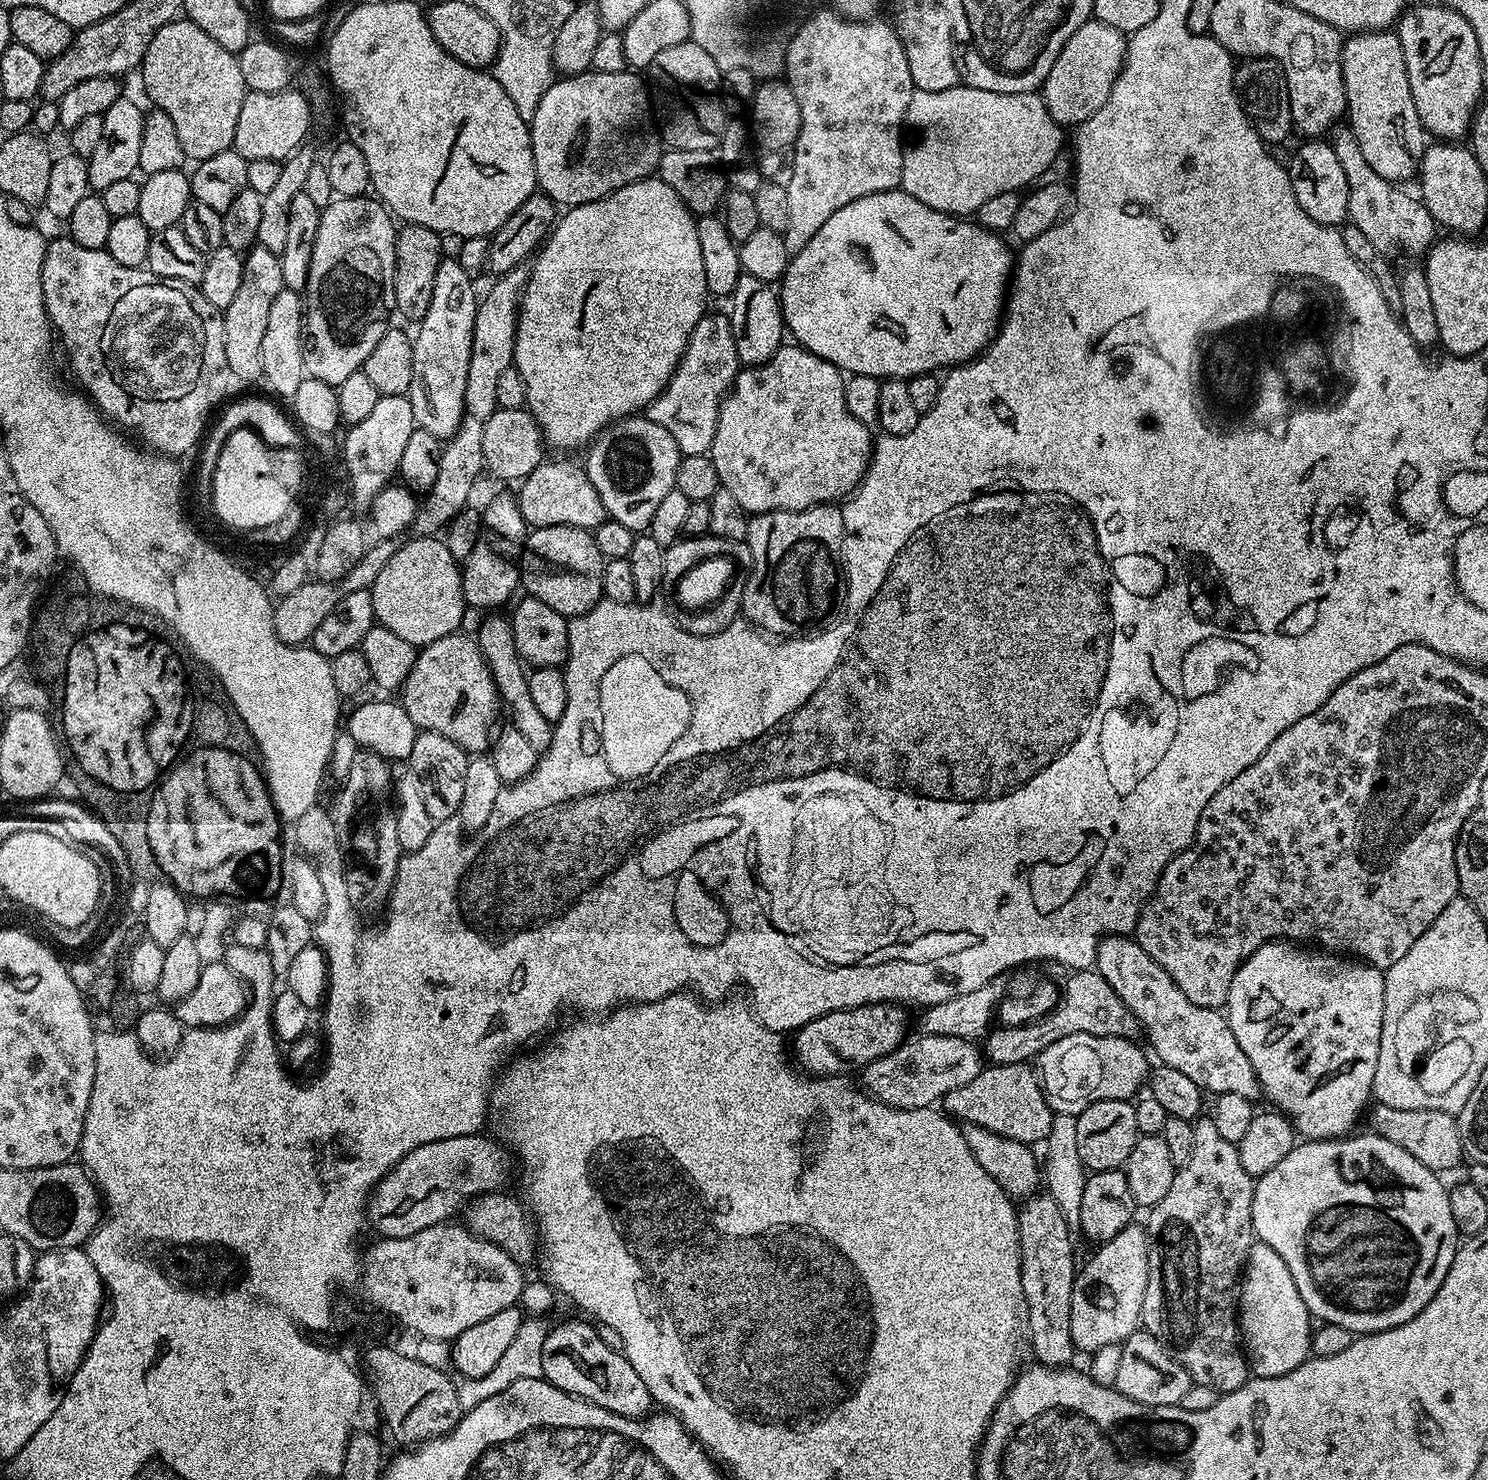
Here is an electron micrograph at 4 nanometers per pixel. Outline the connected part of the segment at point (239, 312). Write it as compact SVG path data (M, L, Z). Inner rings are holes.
M253 246L244 256L242 282L230 306L222 310L222 343L226 346L229 373L240 380L257 380L262 377L262 337L266 334L266 321L270 318L270 305L284 289L279 255L265 248Z

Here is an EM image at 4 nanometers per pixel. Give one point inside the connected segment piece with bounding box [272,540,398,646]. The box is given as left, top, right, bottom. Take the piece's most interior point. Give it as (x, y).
(295, 616)

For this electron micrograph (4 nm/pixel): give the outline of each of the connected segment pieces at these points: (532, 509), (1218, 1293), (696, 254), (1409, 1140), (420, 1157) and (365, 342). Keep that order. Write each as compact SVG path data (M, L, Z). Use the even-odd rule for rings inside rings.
M545 459L525 480L519 481L520 513L529 529L546 526L578 526L595 530L603 520L609 519L607 510L598 498L598 490L590 482L587 471L568 460Z
M1210 1118L1193 1123L1194 1143L1190 1158L1177 1167L1174 1183L1162 1202L1147 1213L1148 1224L1148 1285L1140 1311L1143 1331L1164 1343L1188 1371L1193 1384L1210 1386L1218 1393L1238 1390L1250 1378L1250 1369L1242 1351L1238 1327L1238 1285L1242 1280L1248 1251L1254 1243L1252 1230L1252 1199L1254 1177L1242 1170L1235 1144L1226 1142Z
M658 178L635 180L634 183L622 186L602 200L573 204L565 212L568 213L565 216L563 213L555 221L538 255L531 261L528 281L523 292L520 293L512 363L518 370L518 374L522 374L522 382L526 382L526 407L544 435L545 445L549 449L580 447L583 449L608 425L626 416L643 413L649 402L658 398L658 394L670 382L690 342L690 334L694 326L698 326L698 322L704 317L706 311L704 303L709 303L710 297L706 286L706 274L702 270L702 249L698 247L697 217L684 205L682 198L678 198L678 194L674 194L674 190L666 186L666 182Z
M1376 1102L1371 1105L1366 1116L1373 1133L1394 1146L1402 1146L1406 1154L1414 1154L1422 1166L1437 1174L1445 1174L1465 1159L1464 1143L1460 1141L1460 1126L1457 1117L1442 1110L1398 1110L1394 1106ZM1372 1112L1372 1113L1371 1113Z
M484 1134L475 1136L455 1136L442 1138L438 1142L426 1142L426 1146L418 1146L410 1150L398 1163L383 1176L368 1198L366 1220L377 1233L377 1237L386 1240L410 1238L410 1234L418 1234L418 1230L426 1230L435 1224L442 1224L453 1219L452 1216L461 1211L469 1201L486 1192L498 1192L505 1187L508 1175L513 1175L514 1160L509 1149L495 1139L487 1140Z
M367 195L349 196L347 198L333 199L332 204L323 209L318 222L318 238L314 238L314 254L310 258L310 274L302 293L304 297L304 371L311 379L318 382L326 382L330 385L341 384L350 378L350 374L361 371L366 362L370 350L374 350L374 345L378 343L378 338L382 338L384 331L390 327L391 316L394 316L395 292L395 240L398 231L397 221L391 212L380 203L379 199L371 198Z

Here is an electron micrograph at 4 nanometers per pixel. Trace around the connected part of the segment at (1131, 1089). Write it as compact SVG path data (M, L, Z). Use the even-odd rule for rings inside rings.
M1085 1032L1050 1042L1050 1046L1036 1056L1034 1071L1053 1113L1077 1117L1094 1102L1131 1101L1143 1084L1145 1087L1150 1072L1148 1060L1136 1042L1127 1036L1095 1036Z

